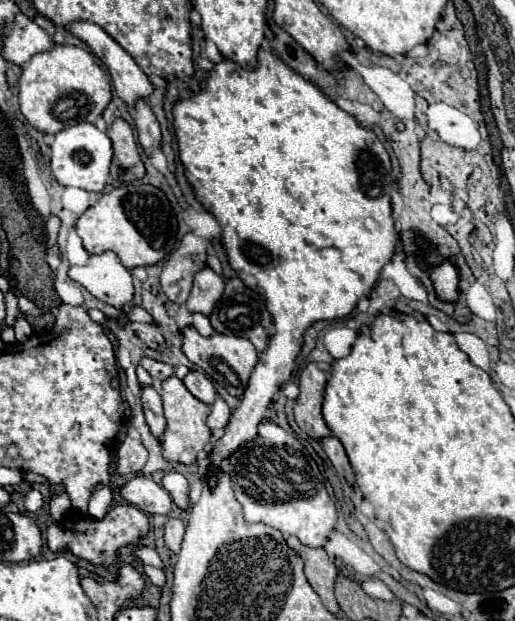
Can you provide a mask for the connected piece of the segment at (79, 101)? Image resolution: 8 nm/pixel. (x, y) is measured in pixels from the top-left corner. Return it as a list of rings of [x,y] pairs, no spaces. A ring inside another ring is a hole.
[[[56,44],[52,50],[38,52],[22,66],[18,82],[20,112],[32,128],[44,134],[56,134],[70,124],[94,122],[112,98],[108,74],[94,62],[84,48]]]

